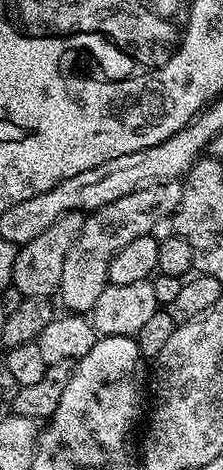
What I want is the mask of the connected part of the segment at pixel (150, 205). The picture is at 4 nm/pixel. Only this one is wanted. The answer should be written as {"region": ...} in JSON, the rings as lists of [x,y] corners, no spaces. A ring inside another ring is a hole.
{"region":[[[180,181],[151,182],[135,192],[127,192],[127,196],[119,196],[112,204],[103,204],[103,208],[86,213],[83,232],[79,232],[79,240],[71,244],[71,252],[67,252],[67,260],[63,263],[63,276],[59,279],[57,294],[64,309],[83,315],[92,312],[95,300],[99,300],[103,288],[109,285],[109,269],[111,260],[115,260],[115,252],[139,236],[152,234],[155,220],[174,214],[180,199]]]}

